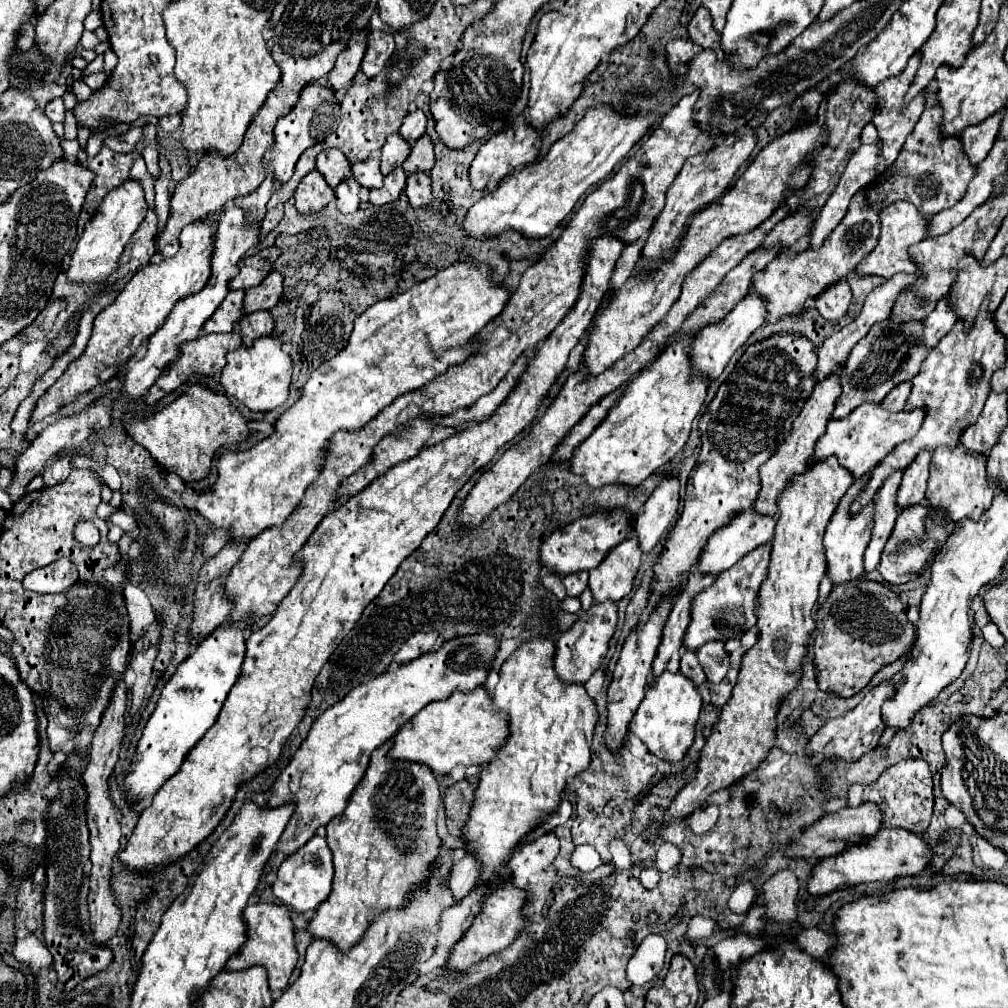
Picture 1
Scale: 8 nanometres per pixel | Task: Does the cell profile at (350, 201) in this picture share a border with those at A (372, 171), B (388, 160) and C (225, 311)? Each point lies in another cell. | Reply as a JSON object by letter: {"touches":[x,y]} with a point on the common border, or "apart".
{"A":{"touches":[356,180]},"B":"apart","C":"apart"}

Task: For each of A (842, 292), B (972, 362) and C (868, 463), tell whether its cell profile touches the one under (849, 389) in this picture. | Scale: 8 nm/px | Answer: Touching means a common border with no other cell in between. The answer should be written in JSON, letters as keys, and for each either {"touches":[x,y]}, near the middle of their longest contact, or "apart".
{"A":"apart","B":{"touches":[915,376]},"C":{"touches":[868,401]}}

